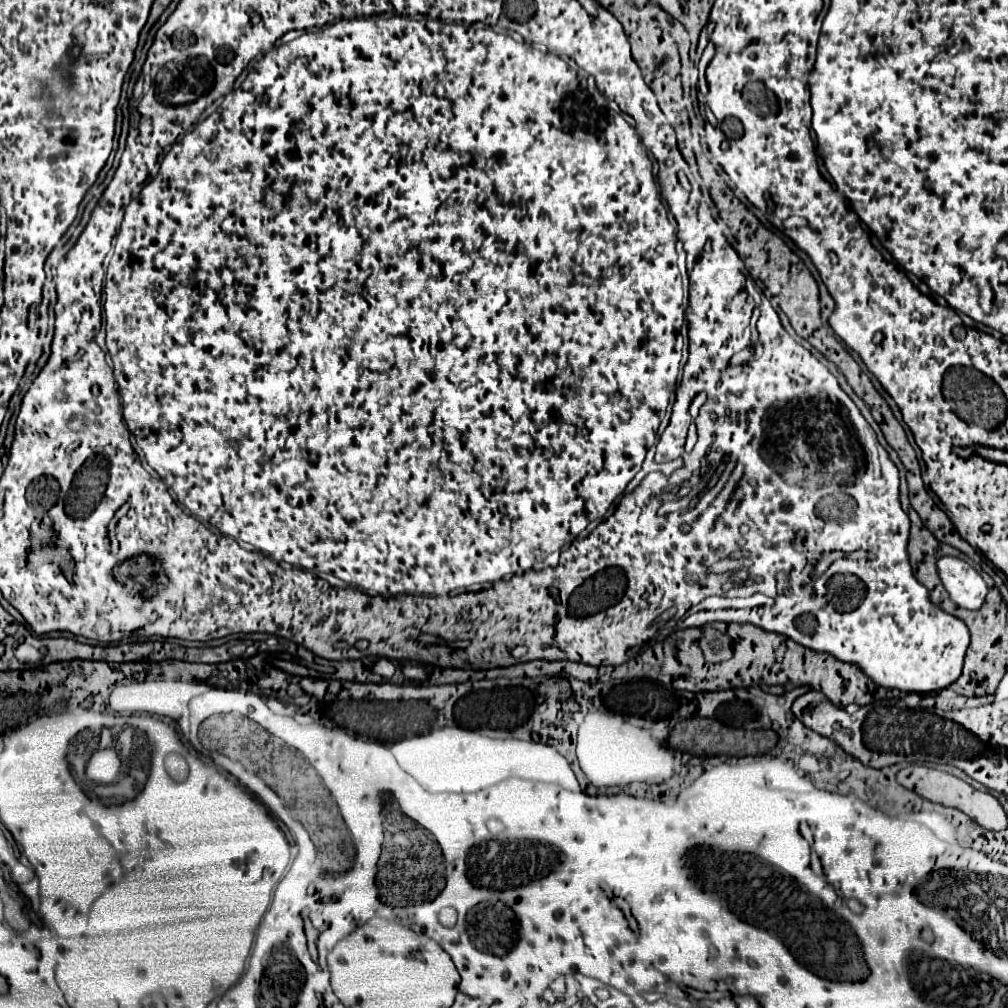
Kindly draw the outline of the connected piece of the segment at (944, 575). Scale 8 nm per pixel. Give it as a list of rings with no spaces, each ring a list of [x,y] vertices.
[[[944,556],[942,560],[938,560],[938,572],[950,598],[958,606],[978,610],[984,604],[988,586],[984,578],[966,560]]]

